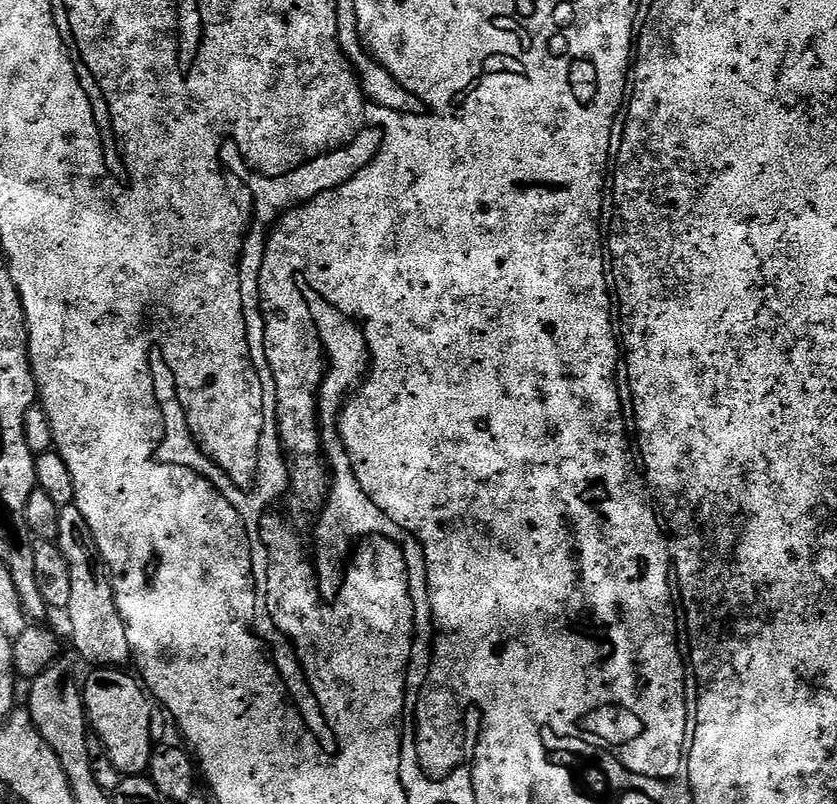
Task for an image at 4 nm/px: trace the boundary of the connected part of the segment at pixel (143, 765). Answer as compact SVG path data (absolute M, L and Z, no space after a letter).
M104 666L96 670L96 673L86 680L82 688L84 710L88 714L91 731L95 735L96 732L100 735L100 740L104 743L103 751L108 755L114 767L124 776L138 776L147 773L154 753L154 746L152 746L153 705L150 703L149 693L142 687L141 681L135 675L132 676L127 676L119 667Z

